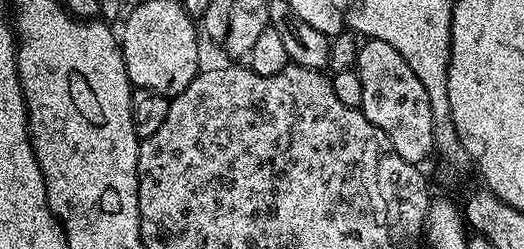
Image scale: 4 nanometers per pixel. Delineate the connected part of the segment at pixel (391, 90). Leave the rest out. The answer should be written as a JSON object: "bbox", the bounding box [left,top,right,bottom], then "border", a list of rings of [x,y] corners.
{"bbox":[354,39,434,166],"border":[[[368,39],[357,48],[354,71],[362,83],[361,111],[390,139],[394,151],[411,165],[419,166],[428,156],[433,156],[434,123],[430,115],[430,95],[422,87],[422,79],[410,71],[410,63],[382,39]]]}

